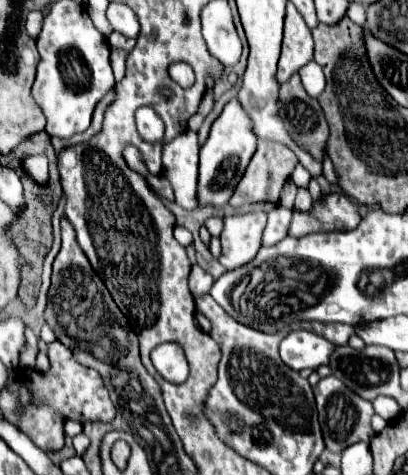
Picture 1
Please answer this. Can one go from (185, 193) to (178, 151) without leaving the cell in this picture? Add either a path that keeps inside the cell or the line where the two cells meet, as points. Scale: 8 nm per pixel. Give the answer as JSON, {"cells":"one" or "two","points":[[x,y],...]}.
{"cells":"one","points":[[183,171]]}

